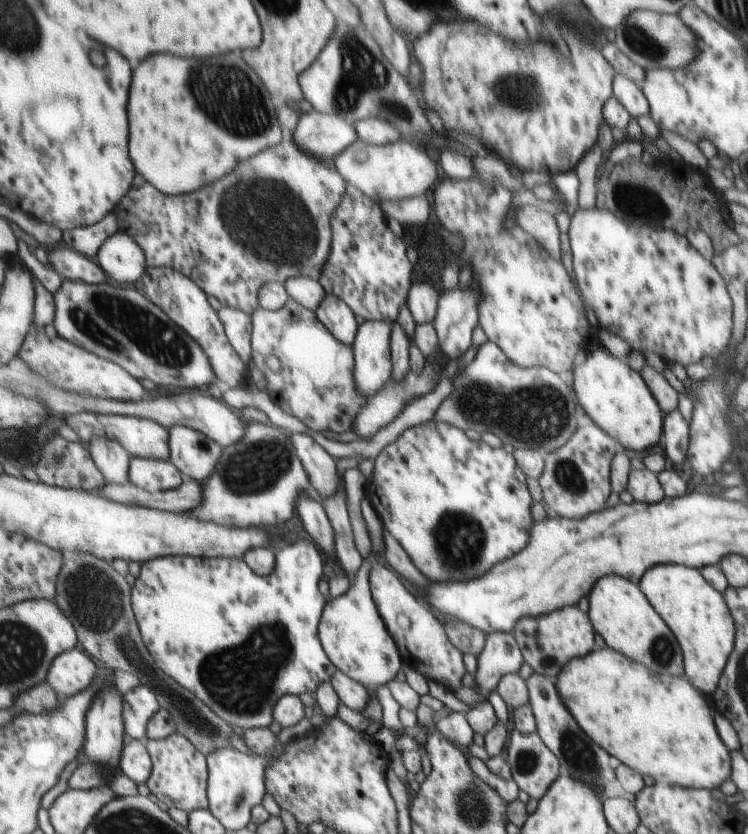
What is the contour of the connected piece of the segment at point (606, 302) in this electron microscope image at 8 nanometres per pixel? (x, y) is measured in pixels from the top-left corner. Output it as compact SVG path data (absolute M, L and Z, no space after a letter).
M594 206L588 209L578 208L571 214L569 239L573 256L574 278L576 278L582 302L594 312L599 324L598 328L607 329L610 333L625 340L631 351L638 350L643 354L645 350L650 350L650 352L657 353L666 363L674 361L685 367L689 364L696 364L704 356L710 356L710 358L716 360L722 356L722 350L726 350L726 346L732 344L730 342L730 338L732 338L732 293L728 289L725 280L720 280L720 271L714 266L713 261L706 260L684 236L672 232L671 229L654 230L649 226L648 228L646 226L642 228L640 225L632 226L625 220L619 219L617 215L612 214L608 209L599 210Z

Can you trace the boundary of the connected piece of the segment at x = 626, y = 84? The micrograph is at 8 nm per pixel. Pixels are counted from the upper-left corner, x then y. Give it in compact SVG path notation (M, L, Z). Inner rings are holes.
M615 73L613 78L613 96L626 108L635 121L638 116L649 113L649 102L644 89L633 79Z

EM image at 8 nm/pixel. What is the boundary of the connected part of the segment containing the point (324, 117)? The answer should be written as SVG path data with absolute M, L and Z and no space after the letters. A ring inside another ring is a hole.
M312 110L302 115L292 137L309 155L337 160L357 140L353 124L348 116Z

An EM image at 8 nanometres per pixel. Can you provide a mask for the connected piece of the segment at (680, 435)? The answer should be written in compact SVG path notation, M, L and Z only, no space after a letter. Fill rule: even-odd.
M679 410L673 411L665 422L661 452L678 466L688 457L688 450L688 422L682 418Z

